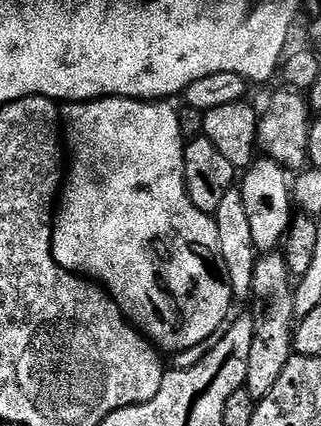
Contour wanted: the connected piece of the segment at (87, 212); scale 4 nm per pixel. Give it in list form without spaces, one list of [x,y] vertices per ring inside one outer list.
[[[107,96],[104,100],[83,100],[65,102],[60,105],[63,140],[67,145],[67,175],[59,193],[59,203],[55,208],[53,222],[53,257],[60,268],[76,272],[82,278],[88,278],[104,287],[112,296],[119,310],[133,327],[152,342],[158,349],[166,348],[169,354],[199,346],[203,338],[211,338],[219,326],[230,319],[229,307],[235,304],[229,279],[225,277],[223,254],[219,254],[219,230],[216,219],[210,213],[199,210],[185,193],[185,145],[186,137],[181,135],[178,109],[169,102],[152,100],[125,100],[122,96]]]

